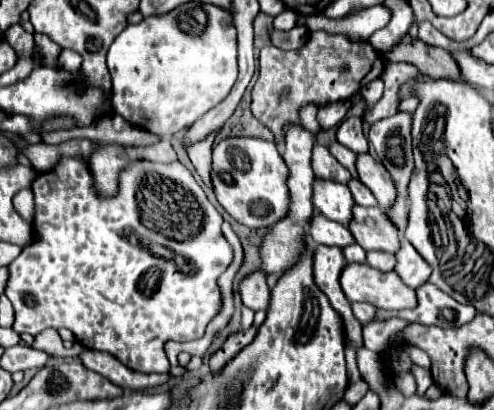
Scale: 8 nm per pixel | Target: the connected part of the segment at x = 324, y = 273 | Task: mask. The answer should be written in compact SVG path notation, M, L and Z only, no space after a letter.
M316 246L312 256L312 276L316 286L328 296L332 308L344 318L350 345L345 348L347 374L350 383L360 380L356 364L356 350L363 345L362 325L354 318L351 303L340 288L340 272L346 264L338 246Z

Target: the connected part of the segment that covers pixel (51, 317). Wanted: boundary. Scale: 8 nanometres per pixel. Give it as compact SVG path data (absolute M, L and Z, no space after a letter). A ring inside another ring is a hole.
M60 158L60 162L52 170L36 174L36 178L32 182L32 192L34 192L34 222L32 222L34 238L22 250L22 254L8 266L10 278L8 278L8 286L6 286L6 296L12 302L14 314L16 314L16 320L14 320L12 328L16 332L28 332L32 336L36 336L38 332L42 332L46 328L56 328L56 330L58 328L68 328L84 348L110 352L122 364L126 364L128 368L132 368L136 372L168 372L168 358L164 356L164 342L166 340L186 342L186 340L196 340L196 338L204 336L206 324L212 320L212 316L220 308L220 292L218 292L218 284L216 284L218 274L224 272L228 268L230 260L232 260L232 248L224 240L224 236L220 232L222 216L208 202L204 190L194 180L194 176L188 172L188 168L182 166L180 162L170 162L170 164L144 162L144 160L130 162L118 176L116 196L104 196L102 198L100 194L94 194L94 192L98 192L96 186L94 186L94 176L92 176L90 166L84 160ZM26 294L32 294L32 296L38 298L36 308L28 308L22 302L22 298Z

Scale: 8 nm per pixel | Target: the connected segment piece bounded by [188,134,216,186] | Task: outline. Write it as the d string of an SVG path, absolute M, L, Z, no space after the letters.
M212 134L212 138L204 138L204 142L198 142L196 146L192 146L192 150L188 150L188 156L196 168L196 172L202 176L202 180L210 186L210 152L212 152L212 144L214 144L216 134Z

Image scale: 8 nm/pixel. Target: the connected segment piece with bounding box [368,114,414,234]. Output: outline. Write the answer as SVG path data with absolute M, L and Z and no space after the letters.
M396 114L390 118L384 118L376 124L372 124L368 140L374 146L378 160L384 164L384 168L388 170L394 186L396 186L396 200L394 204L386 210L388 220L400 230L400 234L404 232L406 224L408 224L408 210L410 210L410 202L408 202L408 182L414 170L414 158L412 158L412 136L410 136L410 114Z

